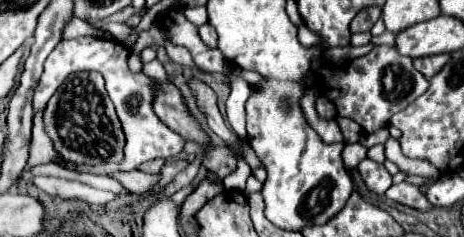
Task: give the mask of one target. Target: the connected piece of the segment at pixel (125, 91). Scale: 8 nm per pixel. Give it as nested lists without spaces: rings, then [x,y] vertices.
[[[78,37],[78,39],[64,41],[60,45],[56,45],[54,53],[50,53],[50,57],[46,59],[42,79],[34,93],[34,111],[40,111],[46,107],[48,99],[54,95],[54,91],[60,87],[60,83],[64,81],[64,77],[68,73],[100,71],[106,81],[106,91],[116,107],[116,115],[122,121],[122,129],[126,133],[126,149],[124,149],[126,157],[120,163],[122,171],[132,171],[140,163],[150,161],[150,159],[168,159],[168,157],[180,153],[180,149],[184,147],[184,137],[180,137],[174,131],[170,131],[168,127],[164,127],[164,123],[154,115],[154,111],[150,107],[152,97],[154,97],[152,79],[146,77],[144,73],[132,73],[126,65],[128,55],[130,55],[128,49],[122,43],[112,41],[112,39]]]

